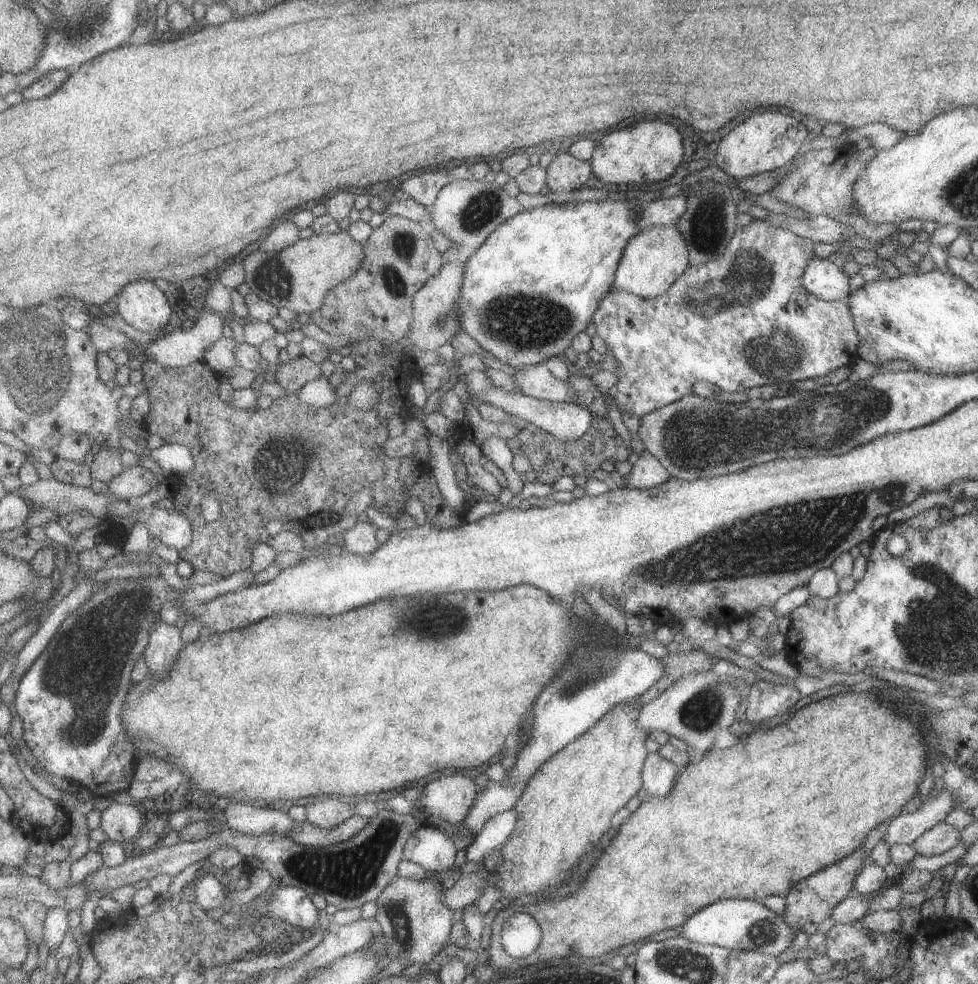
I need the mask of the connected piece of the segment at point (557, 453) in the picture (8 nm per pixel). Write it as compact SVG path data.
M595 415L590 420L589 428L582 435L568 441L558 439L537 425L528 424L528 427L519 431L516 438L511 441L510 447L514 454L522 454L529 458L540 481L547 484L553 484L563 476L588 476L599 468L604 460L610 460L613 463L622 462L627 461L627 456L630 455L630 448L625 448L621 438L613 430L609 418L602 419Z

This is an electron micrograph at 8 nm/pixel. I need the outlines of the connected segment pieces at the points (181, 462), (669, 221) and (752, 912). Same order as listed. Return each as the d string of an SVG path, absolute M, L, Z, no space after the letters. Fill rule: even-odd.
M164 443L151 451L151 458L161 466L166 475L186 477L196 469L196 462L191 449L179 443Z
M677 195L668 199L643 201L640 205L639 230L655 225L674 225L686 207L686 198Z
M745 898L725 899L705 905L682 925L683 936L691 942L740 951L755 951L772 957L777 957L792 944L796 933L781 915L769 910L758 900Z

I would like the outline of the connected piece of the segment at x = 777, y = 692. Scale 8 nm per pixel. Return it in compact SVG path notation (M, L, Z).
M758 680L745 690L745 695L746 707L740 715L758 724L783 714L801 698L794 686Z

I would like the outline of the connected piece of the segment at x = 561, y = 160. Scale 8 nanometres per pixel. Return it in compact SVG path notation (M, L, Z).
M557 148L555 158L547 168L549 190L574 191L585 188L585 182L591 176L591 164L561 148Z

